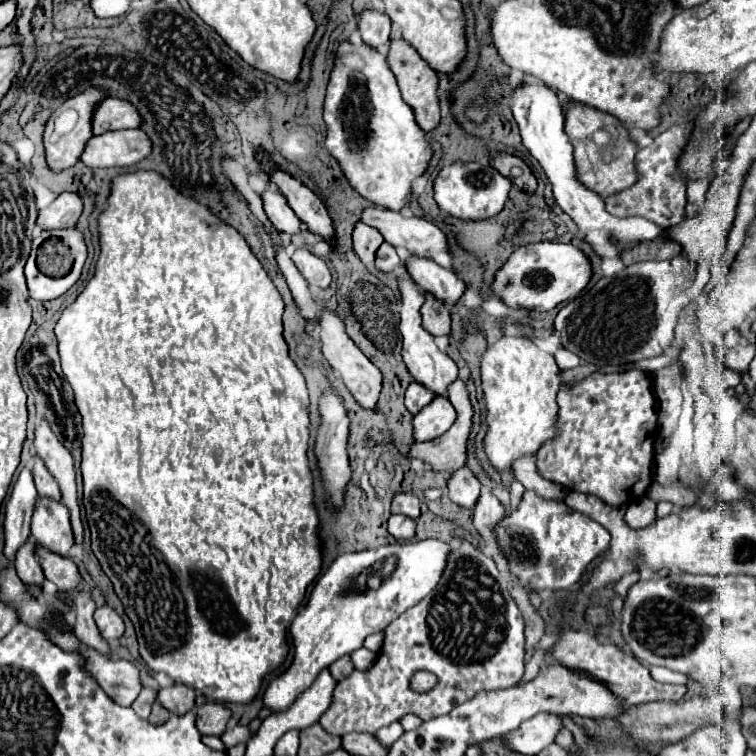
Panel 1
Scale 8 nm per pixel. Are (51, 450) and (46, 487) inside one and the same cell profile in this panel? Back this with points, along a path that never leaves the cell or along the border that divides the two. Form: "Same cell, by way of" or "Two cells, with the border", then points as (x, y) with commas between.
Two cells, with the border (35, 457), (41, 459), (47, 471), (51, 473), (52, 478), (55, 478), (55, 481), (58, 483), (60, 494), (62, 495), (61, 502)

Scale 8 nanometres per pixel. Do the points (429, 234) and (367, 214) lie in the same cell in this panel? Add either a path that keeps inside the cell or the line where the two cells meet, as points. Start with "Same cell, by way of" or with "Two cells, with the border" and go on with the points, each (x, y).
Same cell, by way of (382, 216)

